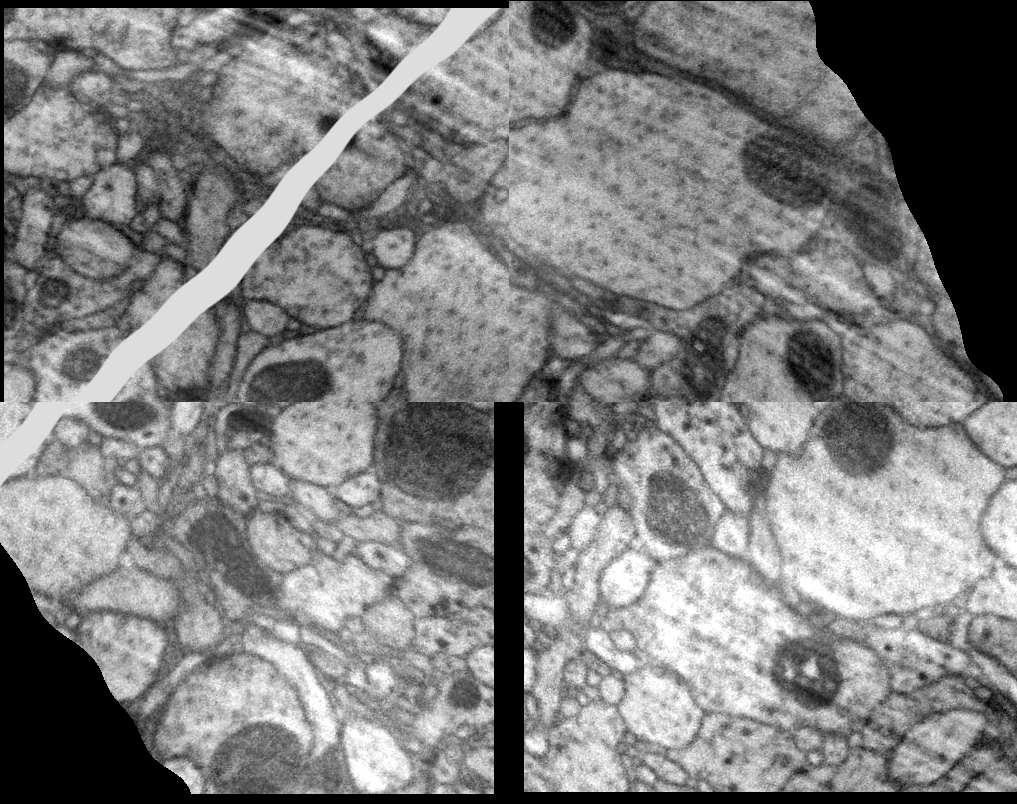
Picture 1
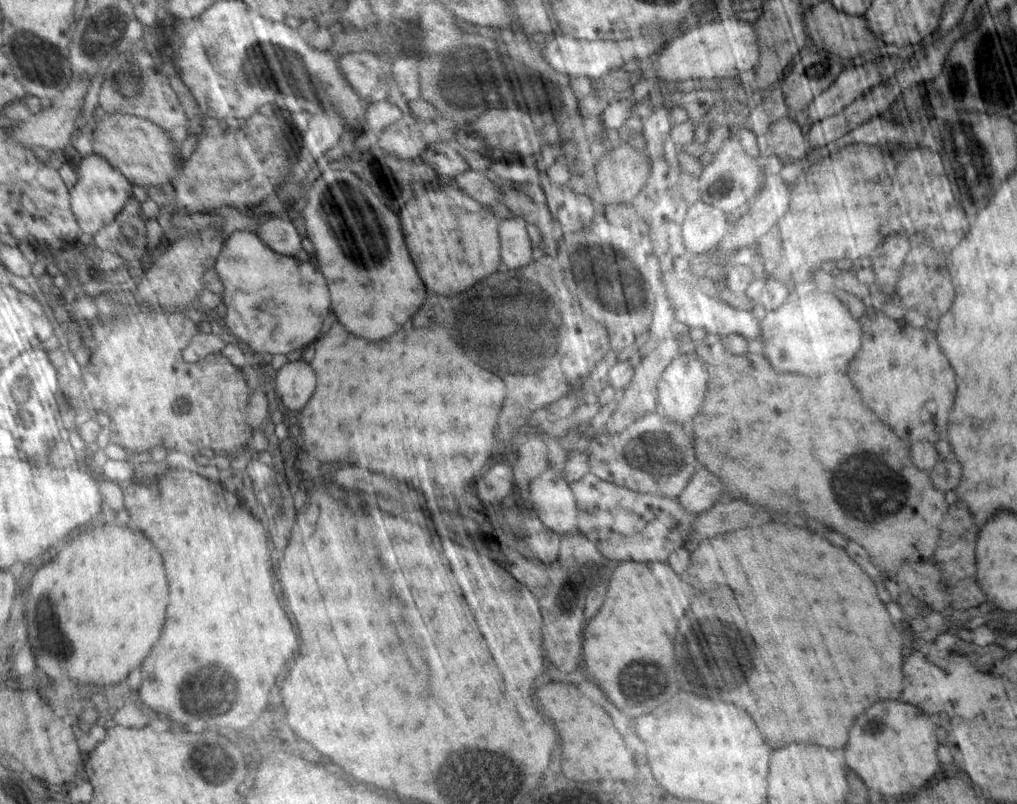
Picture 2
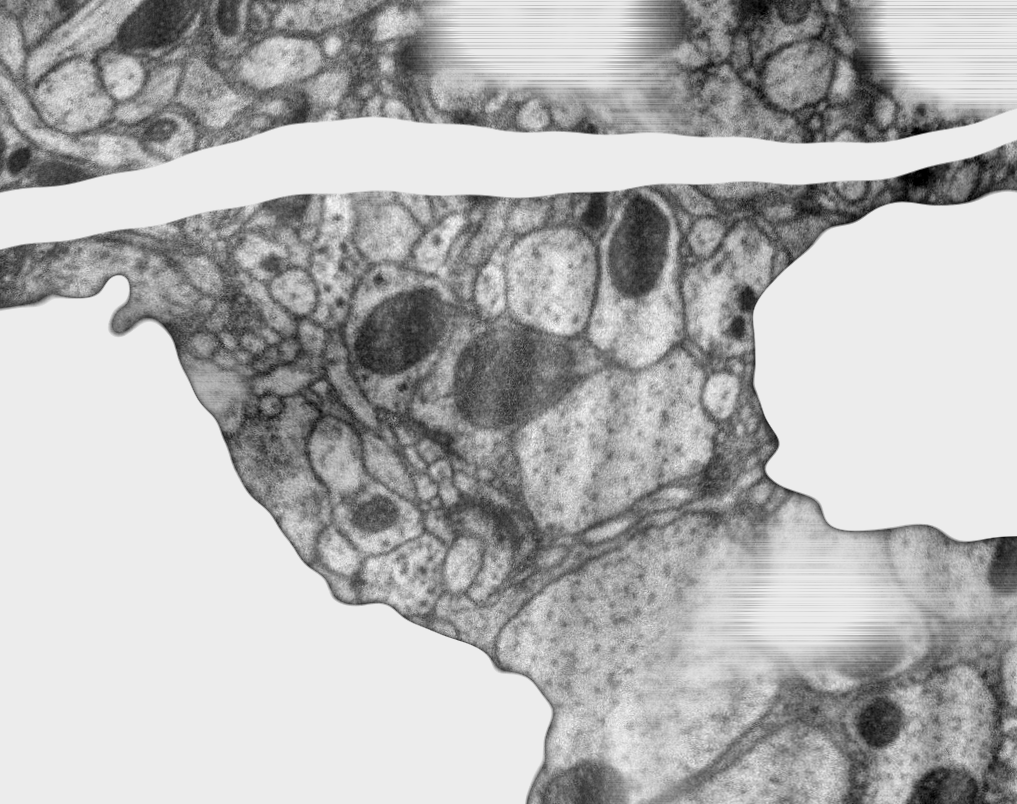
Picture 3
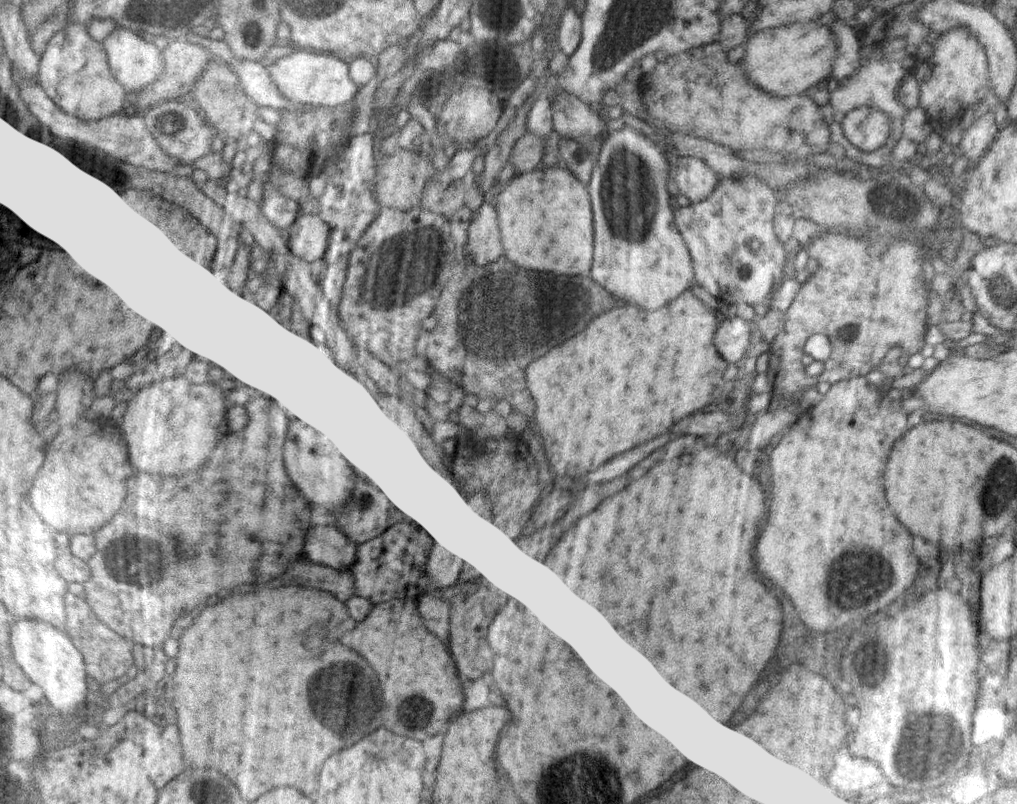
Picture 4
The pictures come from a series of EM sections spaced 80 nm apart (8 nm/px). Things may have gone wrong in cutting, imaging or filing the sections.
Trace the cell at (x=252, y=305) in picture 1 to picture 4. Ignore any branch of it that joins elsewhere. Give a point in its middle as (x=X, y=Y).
(x=693, y=178)

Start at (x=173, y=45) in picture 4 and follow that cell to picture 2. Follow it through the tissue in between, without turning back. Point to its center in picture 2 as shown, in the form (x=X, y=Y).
(x=847, y=37)

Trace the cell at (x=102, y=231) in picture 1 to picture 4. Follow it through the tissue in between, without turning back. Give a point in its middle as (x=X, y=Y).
(x=787, y=59)

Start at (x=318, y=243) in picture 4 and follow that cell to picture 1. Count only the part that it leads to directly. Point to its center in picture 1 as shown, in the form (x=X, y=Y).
(x=489, y=664)

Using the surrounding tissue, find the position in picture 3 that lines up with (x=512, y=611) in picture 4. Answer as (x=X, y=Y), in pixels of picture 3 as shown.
(x=522, y=628)

